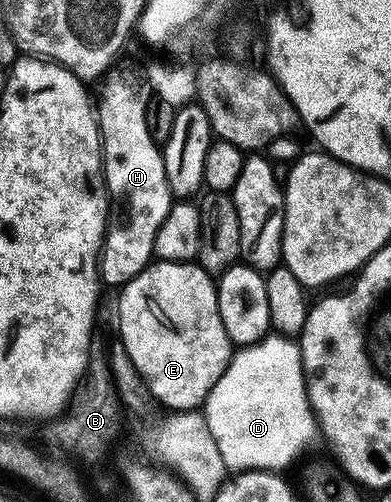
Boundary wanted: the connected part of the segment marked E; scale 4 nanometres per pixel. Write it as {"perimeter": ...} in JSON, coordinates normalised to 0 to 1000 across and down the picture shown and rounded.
{"perimeter":[[[391,520],[353,552],[343,552],[332,562],[320,564],[307,588],[307,675],[317,681],[315,705],[332,711],[338,731],[355,739],[361,757],[373,771],[389,777],[391,787],[425,809],[440,811],[442,821],[499,819],[529,795],[532,785],[547,775],[558,751],[583,733],[583,721],[598,705],[598,685],[588,669],[578,663],[578,647],[568,647],[568,631],[558,616],[558,592],[552,590],[552,564],[545,550],[535,548],[509,522],[483,520],[478,524],[425,524],[417,520]]]}

